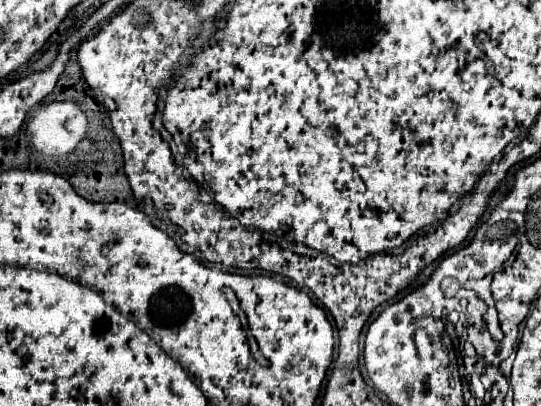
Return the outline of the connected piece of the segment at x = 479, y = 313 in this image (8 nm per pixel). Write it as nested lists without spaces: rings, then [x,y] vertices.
[[[473,290],[458,291],[457,297],[466,297],[467,296],[467,306],[466,311],[469,315],[469,320],[466,326],[466,329],[469,325],[476,325],[478,328],[484,328],[485,324],[483,321],[483,314],[485,314],[487,310],[487,305],[483,302]]]

